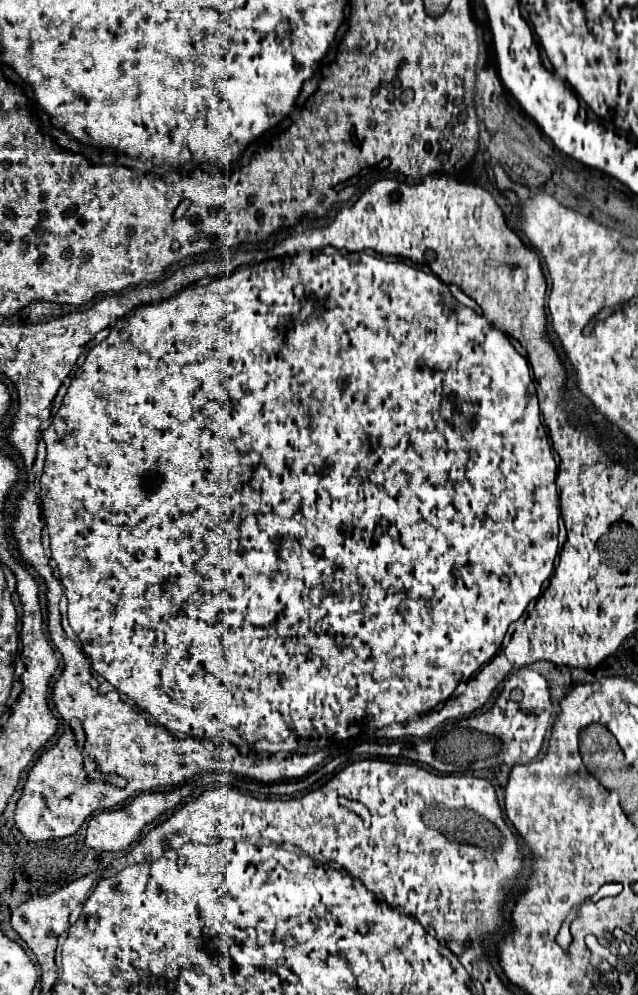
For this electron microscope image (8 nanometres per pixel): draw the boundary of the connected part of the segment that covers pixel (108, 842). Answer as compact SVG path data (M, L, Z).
M179 789L177 791L169 791L169 793L163 793L163 791L139 793L125 807L111 809L111 811L101 811L101 813L93 815L89 825L87 825L87 839L85 839L85 843L91 849L97 849L97 851L121 851L121 849L127 849L131 843L135 843L139 839L139 835L141 835L141 831L143 831L143 827L147 823L157 819L165 809L175 807L179 801L181 801Z

